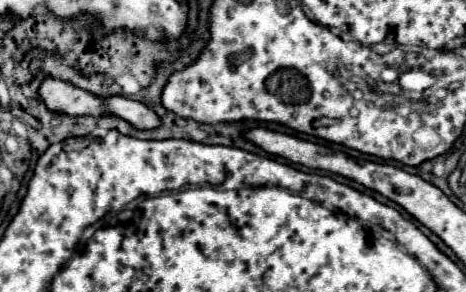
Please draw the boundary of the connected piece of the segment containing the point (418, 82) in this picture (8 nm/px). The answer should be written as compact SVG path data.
M419 68L410 69L404 73L399 72L397 81L399 81L397 83L404 90L423 92L435 83L436 78L433 74L425 72Z

